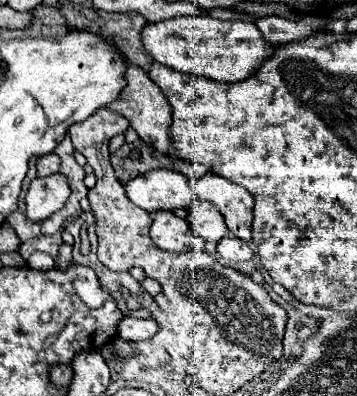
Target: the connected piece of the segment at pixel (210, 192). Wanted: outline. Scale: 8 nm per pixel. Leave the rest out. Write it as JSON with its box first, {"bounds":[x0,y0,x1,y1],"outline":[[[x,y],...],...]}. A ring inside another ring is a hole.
{"bounds":[196,172,254,242],"outline":[[[208,172],[196,182],[196,192],[202,200],[212,202],[222,212],[228,230],[236,238],[244,242],[252,240],[254,200],[246,188],[240,188],[230,180],[224,180],[222,176]]]}

